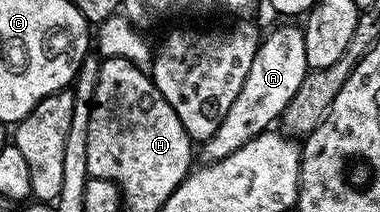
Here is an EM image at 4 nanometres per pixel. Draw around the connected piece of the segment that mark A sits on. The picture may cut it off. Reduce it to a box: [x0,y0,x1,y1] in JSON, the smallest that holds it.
[199,23,310,162]

